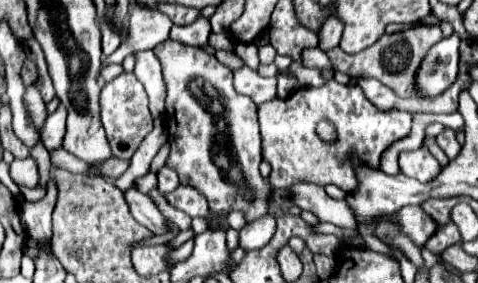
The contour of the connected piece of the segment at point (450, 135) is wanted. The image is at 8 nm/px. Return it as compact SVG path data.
M447 128L445 132L441 132L441 134L437 136L437 144L441 146L441 150L443 150L449 158L457 156L459 150L461 150L461 146L459 146L457 140L455 140L455 132L453 132L451 128Z

